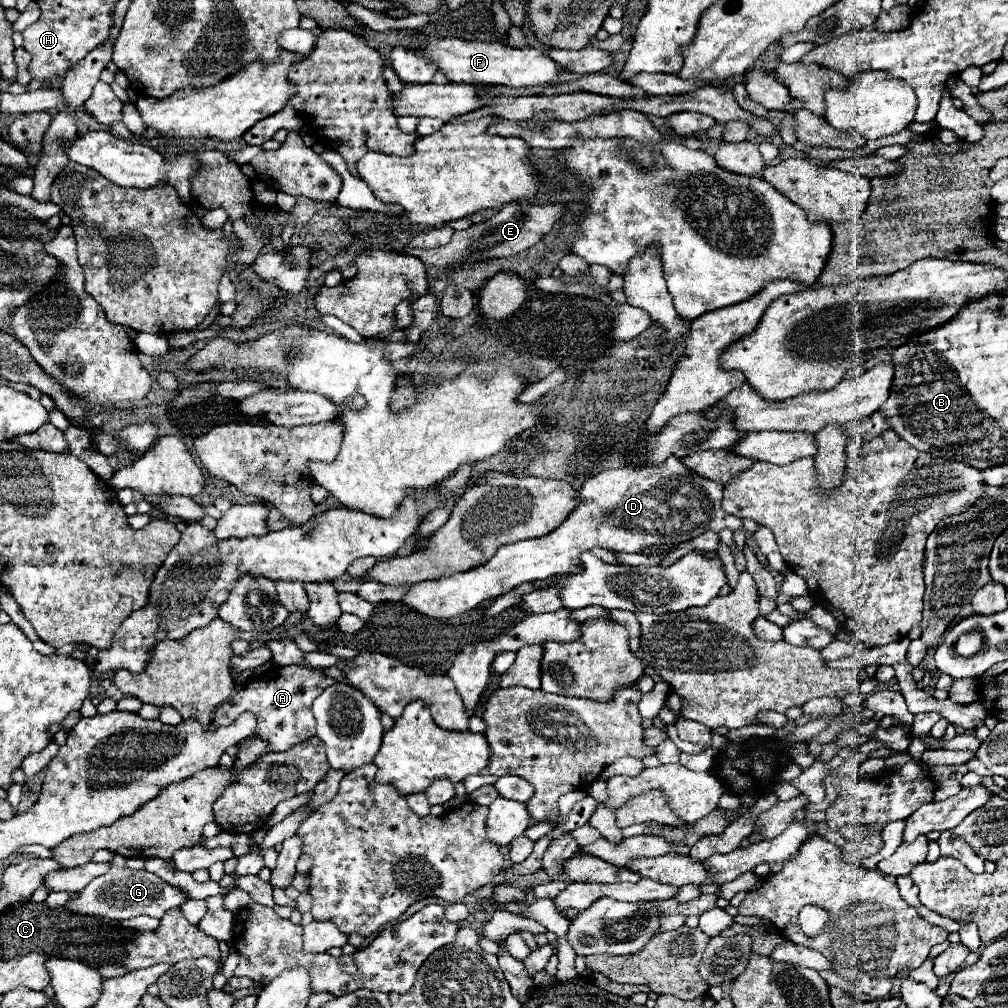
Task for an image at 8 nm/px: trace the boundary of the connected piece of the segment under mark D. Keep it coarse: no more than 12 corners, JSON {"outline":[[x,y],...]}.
{"outline":[[673,456],[583,484],[547,536],[401,602],[449,620],[523,582],[581,572],[595,546],[639,552],[741,530],[723,486]]}

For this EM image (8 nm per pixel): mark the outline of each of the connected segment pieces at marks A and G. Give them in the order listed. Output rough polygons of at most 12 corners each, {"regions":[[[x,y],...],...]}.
{"regions":[[[275,668],[215,712],[251,712],[251,736],[283,752],[315,734],[313,700],[337,680],[323,668]],[[115,854],[65,906],[125,920],[161,918],[189,894]]]}

